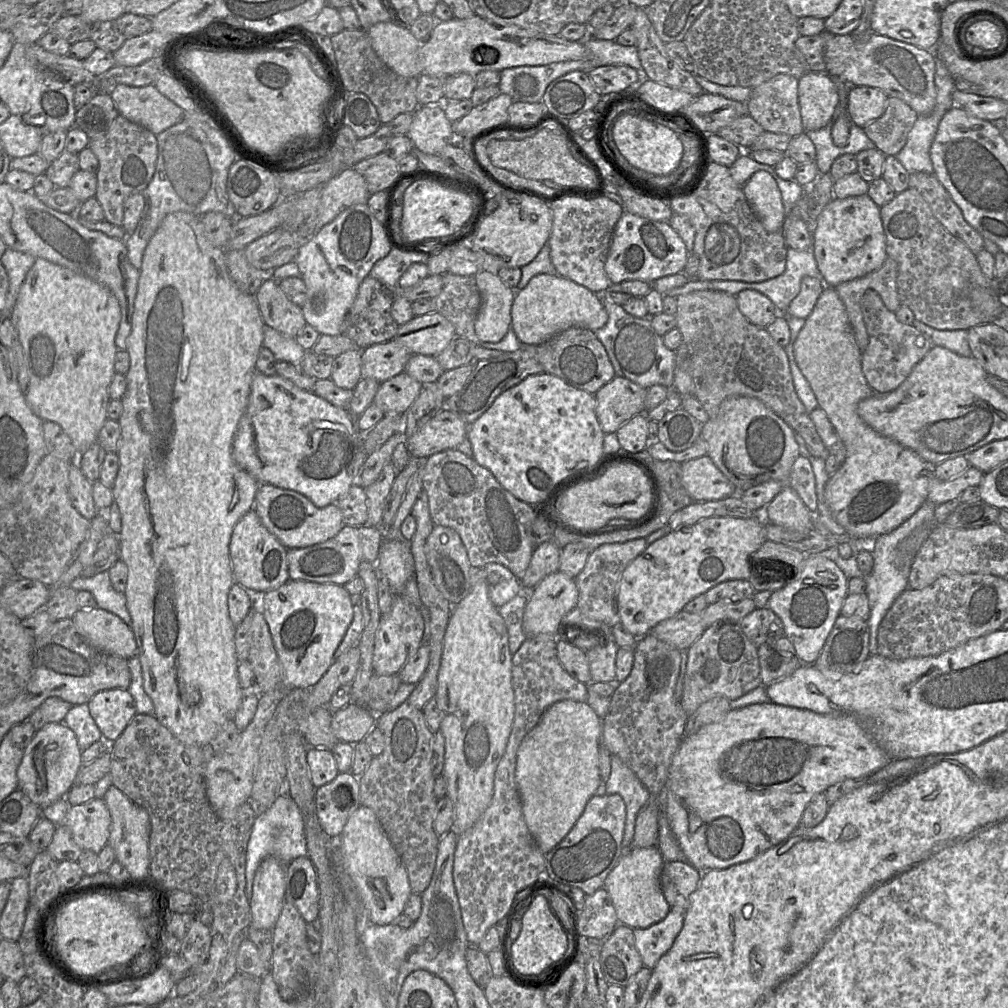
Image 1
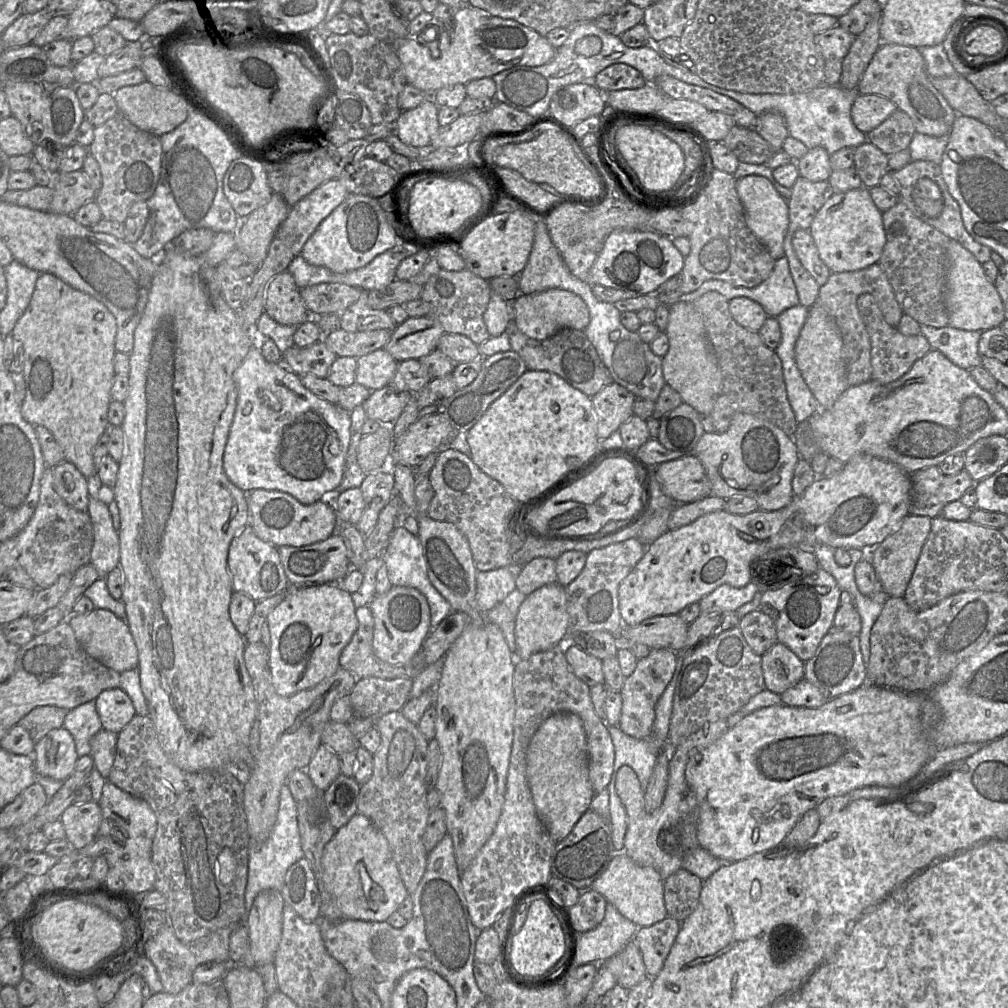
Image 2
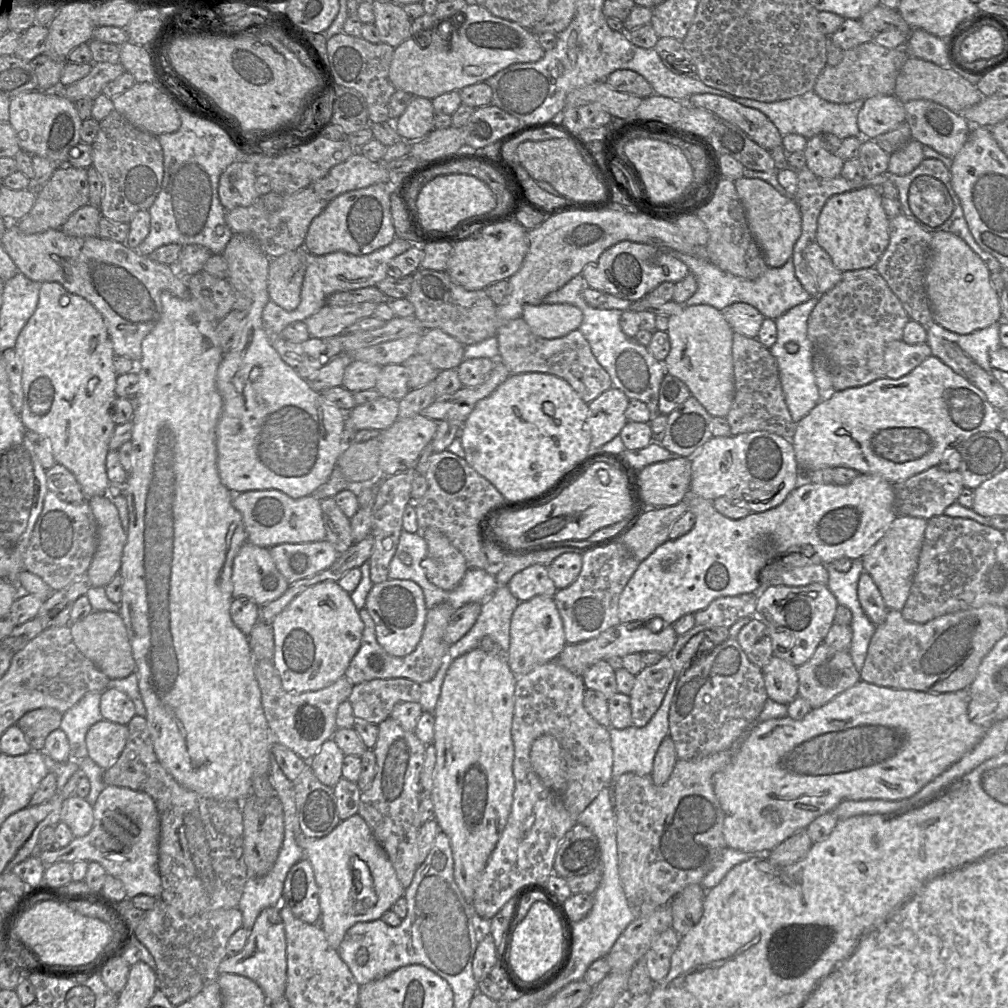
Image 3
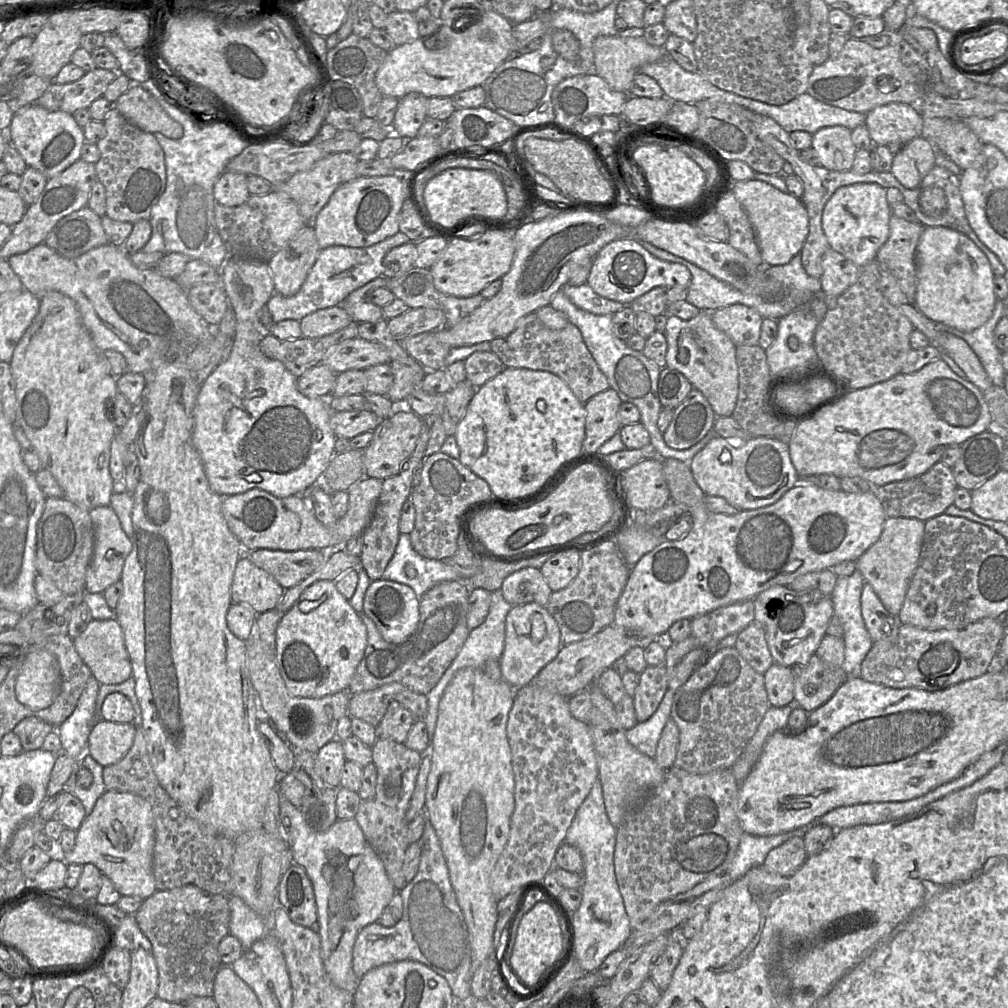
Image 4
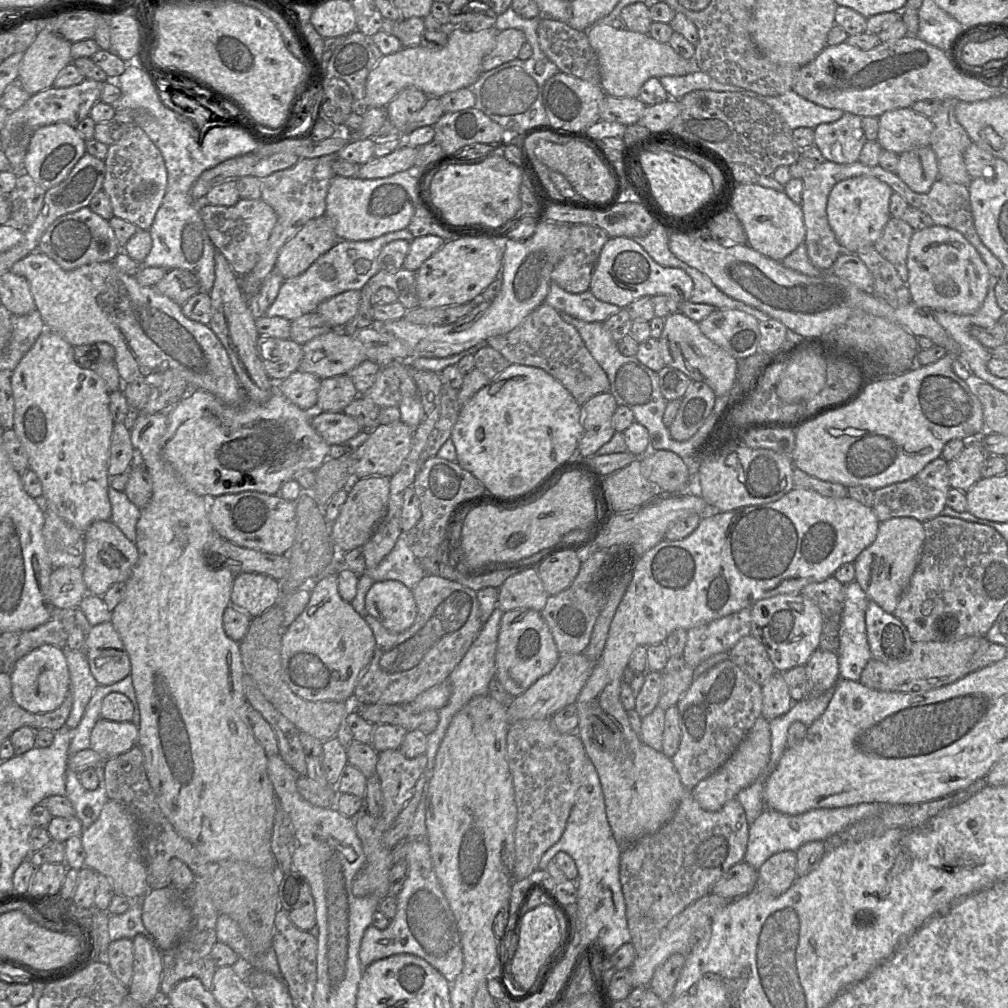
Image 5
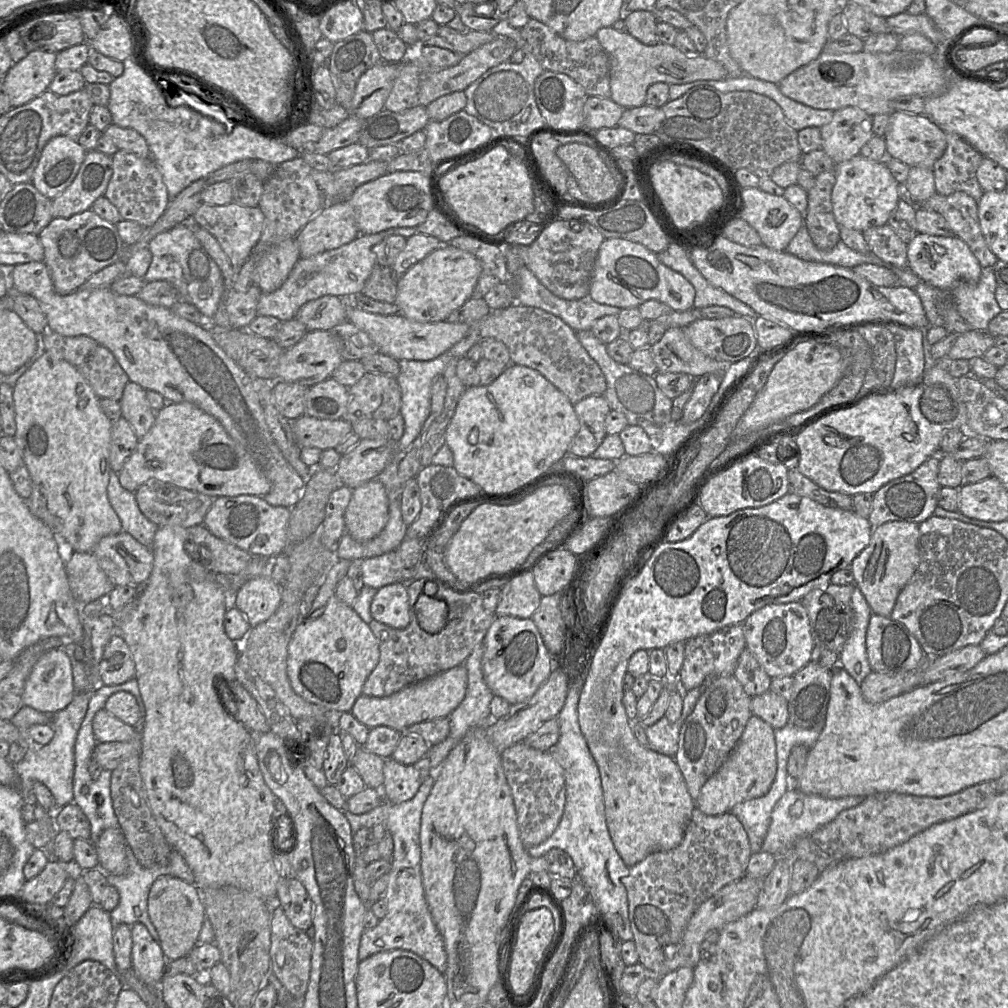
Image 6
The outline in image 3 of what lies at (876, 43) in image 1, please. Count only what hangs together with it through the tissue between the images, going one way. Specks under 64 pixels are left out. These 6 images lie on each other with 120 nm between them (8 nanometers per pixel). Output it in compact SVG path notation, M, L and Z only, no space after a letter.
M930 100L904 103L912 139L953 159L966 143L972 129L964 118Z

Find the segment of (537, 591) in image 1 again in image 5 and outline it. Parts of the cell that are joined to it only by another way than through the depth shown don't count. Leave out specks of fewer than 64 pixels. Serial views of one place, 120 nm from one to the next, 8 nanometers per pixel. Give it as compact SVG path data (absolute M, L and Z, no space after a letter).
M532 609L504 612L498 634L495 676L511 697L522 694L540 677L548 674L555 667L559 656L550 629L540 612Z

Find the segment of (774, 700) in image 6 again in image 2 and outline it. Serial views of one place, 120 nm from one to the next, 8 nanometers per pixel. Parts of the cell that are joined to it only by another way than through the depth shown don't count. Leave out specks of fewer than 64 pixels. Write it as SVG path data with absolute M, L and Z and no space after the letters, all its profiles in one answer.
M776 642L761 656L766 689L781 695L804 678L805 662L792 650Z

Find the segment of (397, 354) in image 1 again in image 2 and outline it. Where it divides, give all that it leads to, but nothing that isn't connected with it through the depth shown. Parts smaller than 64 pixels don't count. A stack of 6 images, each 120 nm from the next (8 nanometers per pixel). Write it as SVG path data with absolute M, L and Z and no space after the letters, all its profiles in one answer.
M384 348L377 349L357 360L355 381L369 390L391 384L399 362Z

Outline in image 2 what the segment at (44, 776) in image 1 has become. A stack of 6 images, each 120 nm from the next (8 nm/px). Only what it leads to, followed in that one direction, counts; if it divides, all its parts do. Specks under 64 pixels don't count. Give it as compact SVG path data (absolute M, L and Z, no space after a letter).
M60 727L51 730L35 743L33 758L35 771L39 777L48 777L58 781L65 781L74 773L75 764L79 757L71 733L64 727Z

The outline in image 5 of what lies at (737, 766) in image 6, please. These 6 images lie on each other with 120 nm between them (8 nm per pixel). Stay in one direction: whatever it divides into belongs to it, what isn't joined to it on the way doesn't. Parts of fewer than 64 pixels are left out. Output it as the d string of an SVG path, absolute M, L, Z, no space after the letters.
M759 716L745 738L732 756L713 774L701 780L693 789L692 795L701 808L707 811L717 811L726 802L737 797L738 793L750 786L764 772L771 751L771 731L769 721Z

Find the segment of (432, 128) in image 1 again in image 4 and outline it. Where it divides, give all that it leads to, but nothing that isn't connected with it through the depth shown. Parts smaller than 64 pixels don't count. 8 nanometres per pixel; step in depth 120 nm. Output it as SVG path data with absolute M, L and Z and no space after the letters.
M409 93L398 101L392 131L408 138L417 137L423 122L427 119L428 98L420 93Z

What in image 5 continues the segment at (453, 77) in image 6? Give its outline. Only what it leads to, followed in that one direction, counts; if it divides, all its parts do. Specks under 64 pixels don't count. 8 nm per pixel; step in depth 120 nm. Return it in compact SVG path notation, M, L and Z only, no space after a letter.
M515 28L499 31L494 49L481 62L482 72L490 71L518 58L522 45L527 42L525 34Z

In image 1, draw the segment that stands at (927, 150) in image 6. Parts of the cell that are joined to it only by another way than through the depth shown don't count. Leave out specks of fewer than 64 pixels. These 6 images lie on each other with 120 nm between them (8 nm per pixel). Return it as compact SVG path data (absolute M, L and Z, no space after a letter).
M854 86L848 91L848 116L858 127L880 118L886 109L888 96L880 89L869 86Z

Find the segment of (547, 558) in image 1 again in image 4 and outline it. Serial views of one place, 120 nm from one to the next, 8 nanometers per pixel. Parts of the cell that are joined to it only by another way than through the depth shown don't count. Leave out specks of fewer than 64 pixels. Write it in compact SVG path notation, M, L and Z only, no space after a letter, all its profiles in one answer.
M533 567L523 568L506 577L500 590L512 606L535 602L546 607L553 592L541 570Z

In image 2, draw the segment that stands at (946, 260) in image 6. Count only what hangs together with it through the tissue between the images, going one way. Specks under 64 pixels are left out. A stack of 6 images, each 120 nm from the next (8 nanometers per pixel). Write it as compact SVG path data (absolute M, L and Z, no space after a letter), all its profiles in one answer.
M950 240L947 248L947 271L944 302L948 313L948 326L973 331L999 327L1007 318L1002 300L976 258L956 240Z

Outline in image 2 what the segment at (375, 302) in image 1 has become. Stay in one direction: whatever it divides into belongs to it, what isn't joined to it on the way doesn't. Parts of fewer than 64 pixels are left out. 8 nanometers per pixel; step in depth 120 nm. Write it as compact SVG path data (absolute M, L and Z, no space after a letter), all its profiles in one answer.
M363 290L358 300L341 314L339 328L348 332L385 329L393 331L396 323L386 310L373 309L368 304L368 292Z

